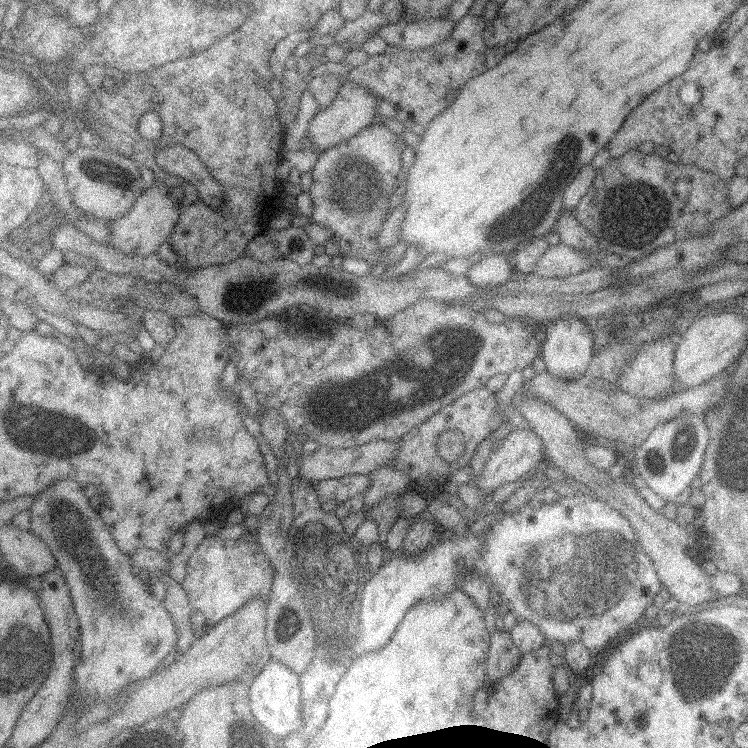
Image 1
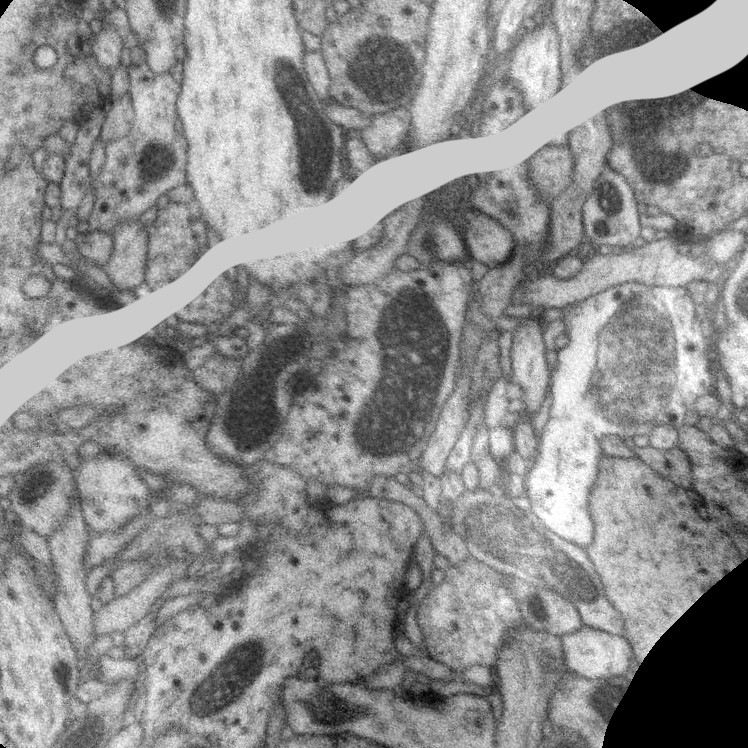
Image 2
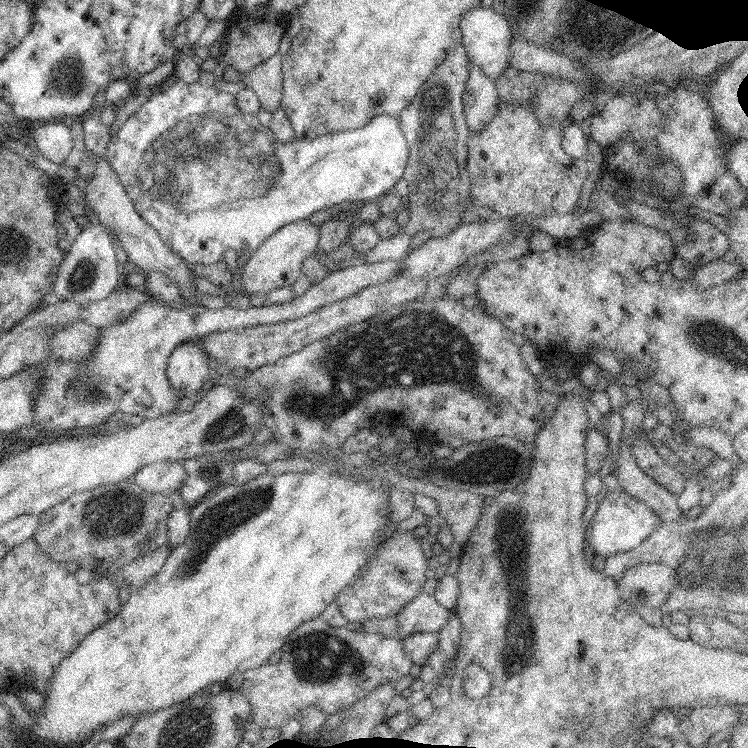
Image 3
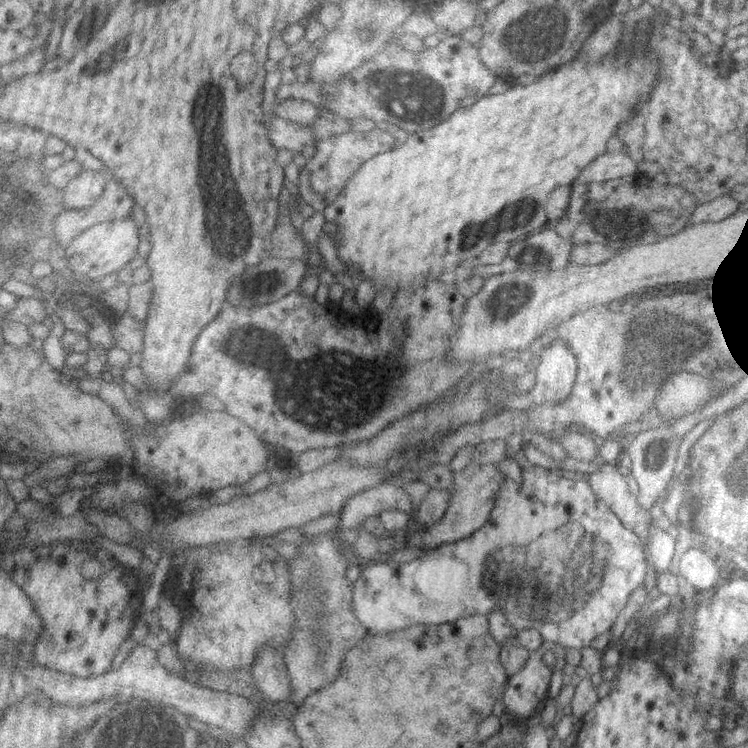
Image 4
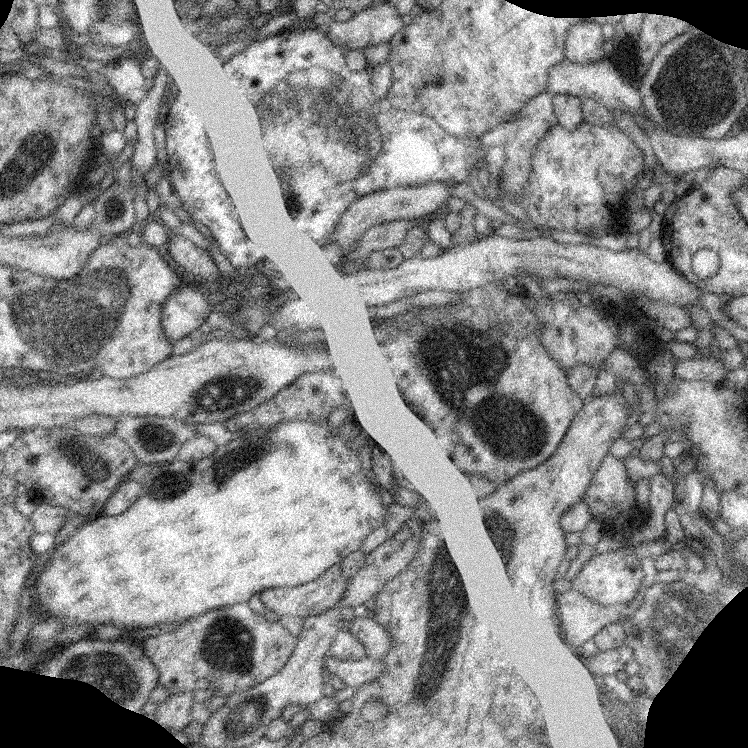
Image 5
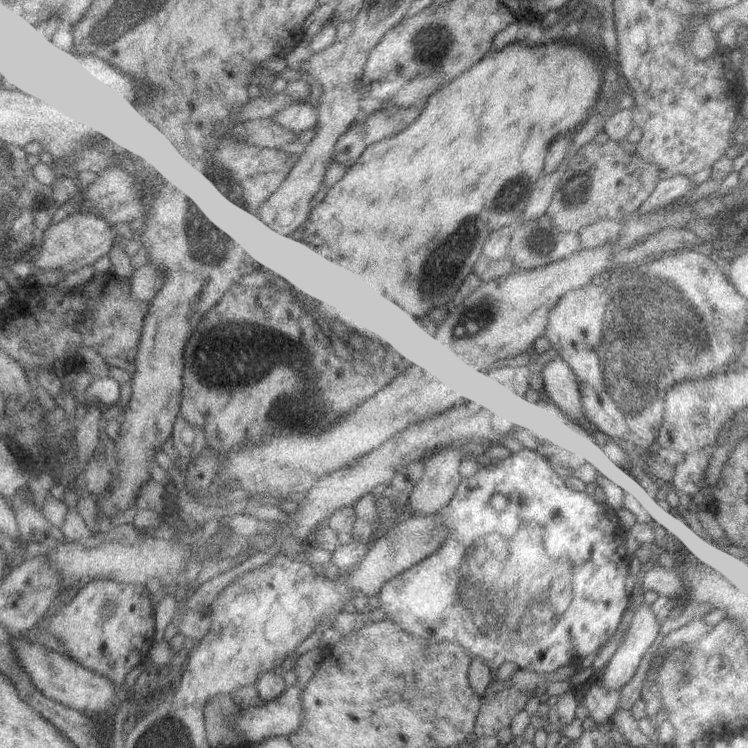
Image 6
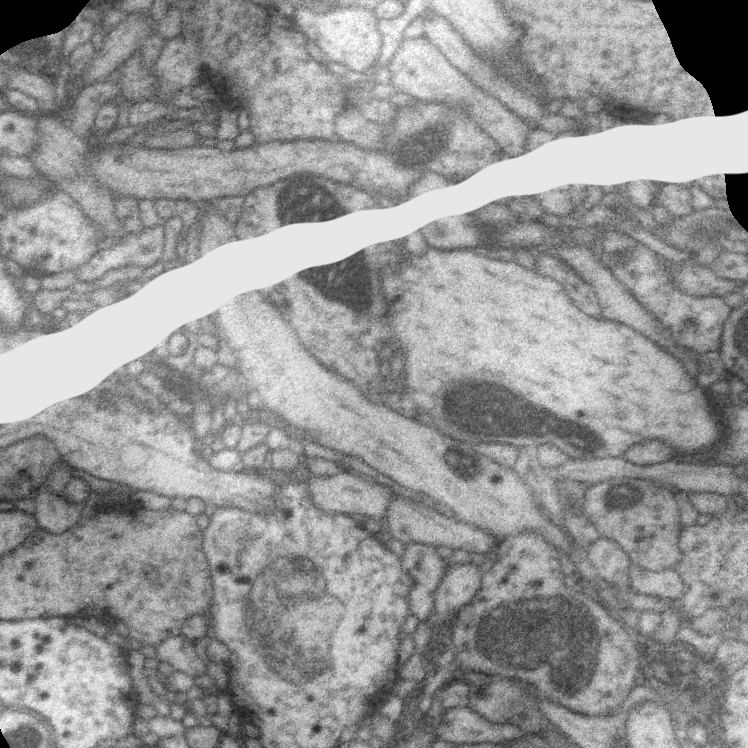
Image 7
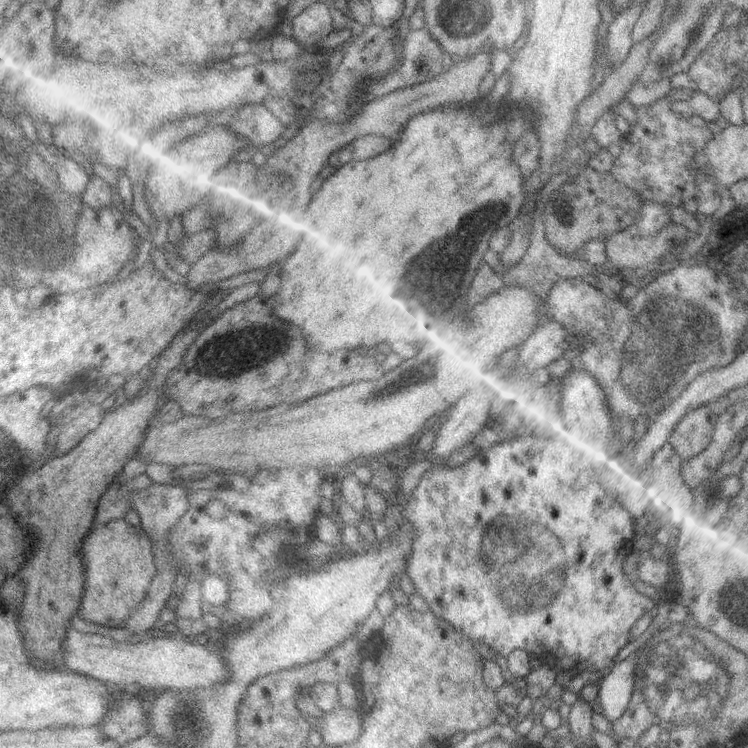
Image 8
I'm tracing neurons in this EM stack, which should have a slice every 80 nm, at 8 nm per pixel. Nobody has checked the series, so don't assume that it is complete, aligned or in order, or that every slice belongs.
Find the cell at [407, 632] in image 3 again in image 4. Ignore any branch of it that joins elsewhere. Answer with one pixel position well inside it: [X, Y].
[284, 135]

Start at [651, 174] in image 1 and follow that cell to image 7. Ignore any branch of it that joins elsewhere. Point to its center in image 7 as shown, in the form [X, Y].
[643, 520]

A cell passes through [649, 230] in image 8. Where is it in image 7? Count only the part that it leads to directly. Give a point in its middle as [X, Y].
[666, 584]

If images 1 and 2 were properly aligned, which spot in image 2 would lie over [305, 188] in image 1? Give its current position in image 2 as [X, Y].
[177, 323]

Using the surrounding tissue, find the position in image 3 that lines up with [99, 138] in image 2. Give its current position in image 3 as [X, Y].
[331, 719]

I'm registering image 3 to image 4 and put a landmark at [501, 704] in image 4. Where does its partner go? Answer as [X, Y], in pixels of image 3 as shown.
[285, 40]

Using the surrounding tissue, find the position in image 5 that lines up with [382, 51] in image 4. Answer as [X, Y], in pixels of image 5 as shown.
[240, 692]

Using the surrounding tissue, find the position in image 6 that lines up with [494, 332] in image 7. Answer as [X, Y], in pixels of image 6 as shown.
[384, 224]

